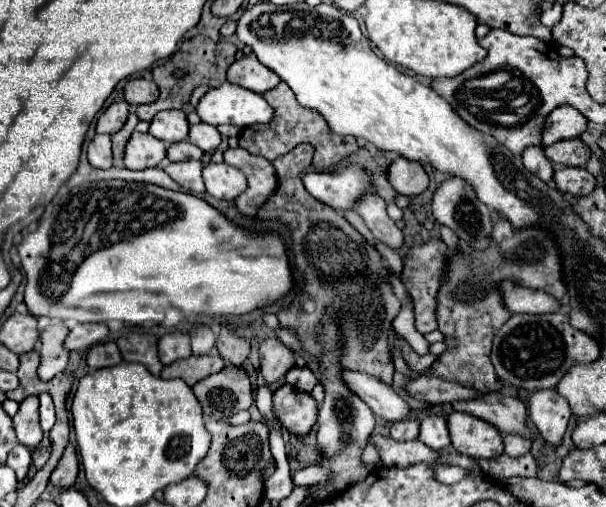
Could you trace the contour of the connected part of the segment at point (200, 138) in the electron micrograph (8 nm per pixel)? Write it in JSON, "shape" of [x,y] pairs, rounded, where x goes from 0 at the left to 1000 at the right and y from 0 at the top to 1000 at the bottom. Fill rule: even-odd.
{"shape":[[[327,243],[327,247],[314,247],[310,278],[330,290],[333,298],[353,298],[363,286],[363,262],[356,250],[343,243]]]}

